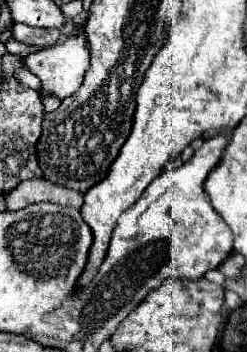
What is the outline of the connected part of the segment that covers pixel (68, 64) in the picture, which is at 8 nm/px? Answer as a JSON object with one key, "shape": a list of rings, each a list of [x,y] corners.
{"shape":[[[78,27],[76,35],[70,37],[68,41],[64,41],[62,45],[52,45],[52,47],[46,47],[38,53],[24,57],[26,69],[40,79],[38,93],[40,95],[54,95],[58,99],[66,99],[80,89],[80,85],[84,81],[84,73],[88,69],[88,63],[90,63],[90,55],[86,51],[86,35],[84,35],[82,27]]]}

